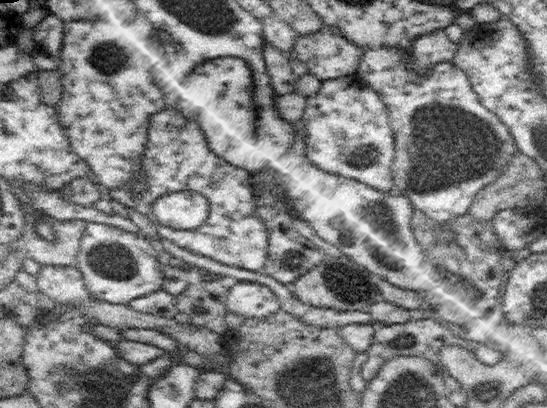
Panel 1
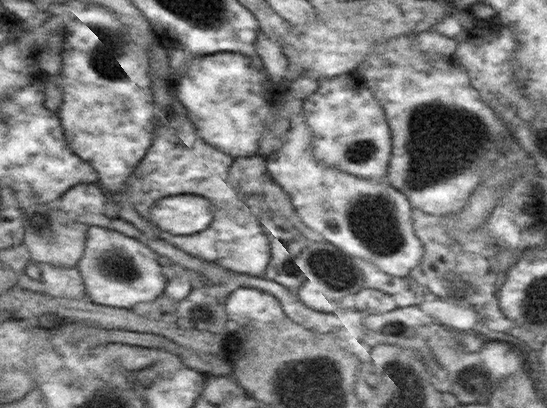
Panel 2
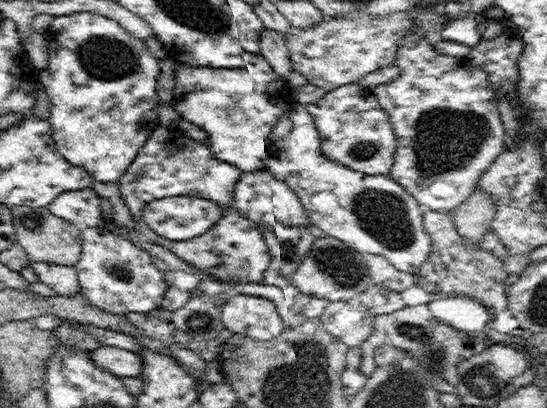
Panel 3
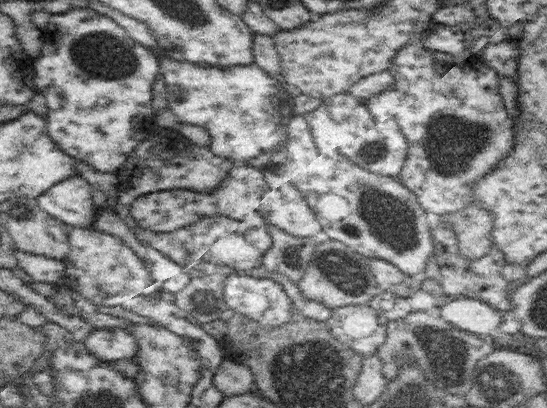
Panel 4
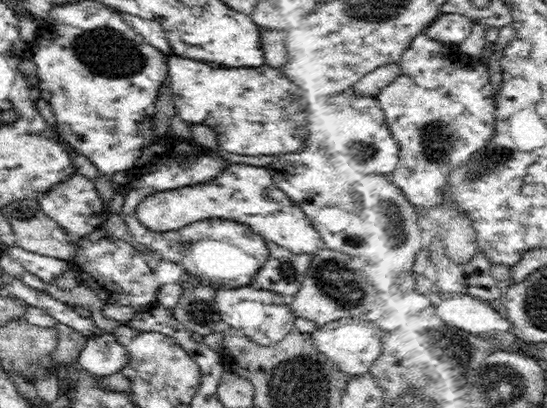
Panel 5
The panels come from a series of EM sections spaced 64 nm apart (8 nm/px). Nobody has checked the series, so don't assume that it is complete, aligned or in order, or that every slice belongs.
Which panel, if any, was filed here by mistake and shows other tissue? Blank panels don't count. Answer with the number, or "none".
none

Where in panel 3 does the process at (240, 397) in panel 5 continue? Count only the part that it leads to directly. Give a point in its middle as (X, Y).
(218, 400)

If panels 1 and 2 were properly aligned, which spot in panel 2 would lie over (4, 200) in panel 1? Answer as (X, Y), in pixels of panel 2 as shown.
(7, 203)

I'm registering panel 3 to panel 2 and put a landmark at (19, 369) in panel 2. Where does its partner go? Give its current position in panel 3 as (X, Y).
(19, 370)

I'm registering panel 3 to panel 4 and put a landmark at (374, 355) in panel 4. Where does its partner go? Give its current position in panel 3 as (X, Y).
(360, 352)

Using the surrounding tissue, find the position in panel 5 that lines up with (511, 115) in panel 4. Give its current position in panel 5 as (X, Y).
(499, 109)

